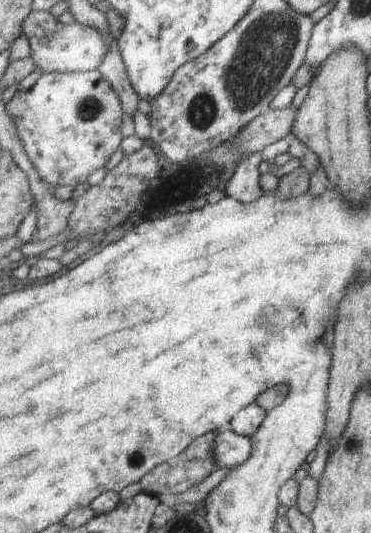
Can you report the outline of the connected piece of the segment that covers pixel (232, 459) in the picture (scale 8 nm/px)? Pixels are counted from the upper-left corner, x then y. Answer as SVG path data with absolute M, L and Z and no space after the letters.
M225 428L214 440L214 457L219 467L232 469L242 465L251 456L252 448L252 437Z

